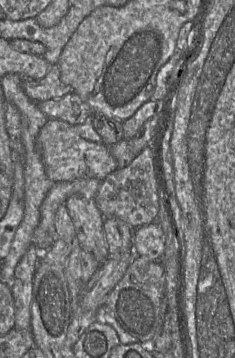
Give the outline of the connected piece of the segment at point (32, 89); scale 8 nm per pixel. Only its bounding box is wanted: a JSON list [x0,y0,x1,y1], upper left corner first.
[23,64,73,103]

